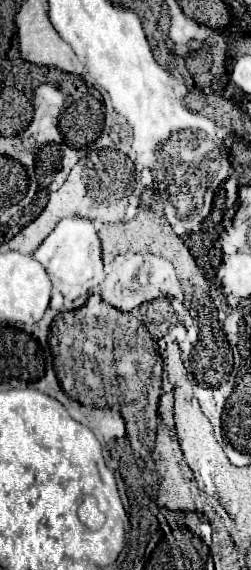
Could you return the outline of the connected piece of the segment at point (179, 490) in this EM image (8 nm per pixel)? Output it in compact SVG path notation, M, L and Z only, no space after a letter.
M172 392L160 396L158 414L160 414L160 430L158 430L158 436L156 436L154 450L152 450L152 458L154 458L154 464L156 464L156 474L160 478L158 500L156 502L158 502L158 506L164 506L168 510L194 510L194 500L210 500L210 498L202 490L198 490L196 480L192 478L192 470L184 462L182 450L178 446L174 425L174 400L172 400Z

